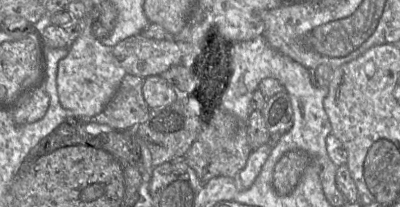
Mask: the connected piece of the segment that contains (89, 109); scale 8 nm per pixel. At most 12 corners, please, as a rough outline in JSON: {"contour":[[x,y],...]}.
{"contour":[[83,22],[58,63],[70,114],[104,110],[126,71]]}

